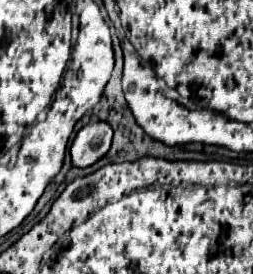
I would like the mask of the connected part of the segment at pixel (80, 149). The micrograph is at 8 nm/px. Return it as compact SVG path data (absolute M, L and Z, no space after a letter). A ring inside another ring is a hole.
M91 121L89 125L85 125L73 145L71 145L71 163L73 167L91 167L93 163L97 163L103 155L107 155L109 147L111 147L111 137L113 131L109 127L109 123L103 121Z

